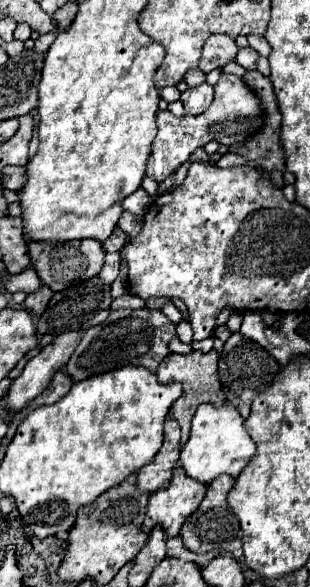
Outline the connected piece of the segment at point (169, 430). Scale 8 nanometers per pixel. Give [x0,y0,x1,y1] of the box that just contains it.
[136,418,180,494]

